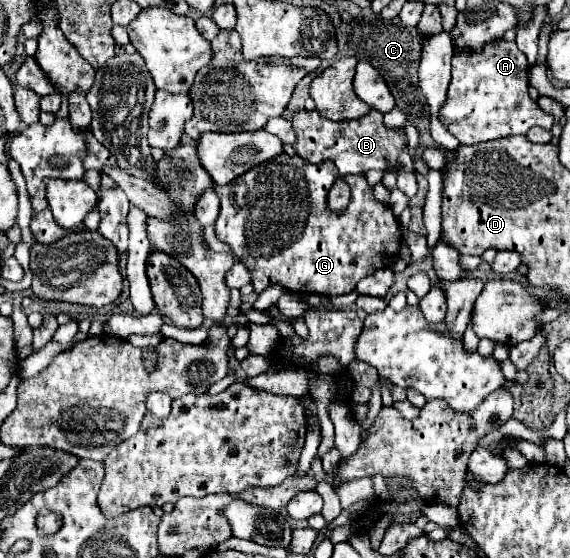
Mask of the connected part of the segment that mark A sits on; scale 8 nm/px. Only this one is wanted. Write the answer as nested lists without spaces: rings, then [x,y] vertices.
[[[492,41],[482,53],[460,49],[452,57],[452,81],[446,101],[440,109],[440,121],[462,145],[502,139],[508,135],[526,135],[534,125],[550,129],[554,117],[538,107],[528,95],[528,61],[514,41]]]

